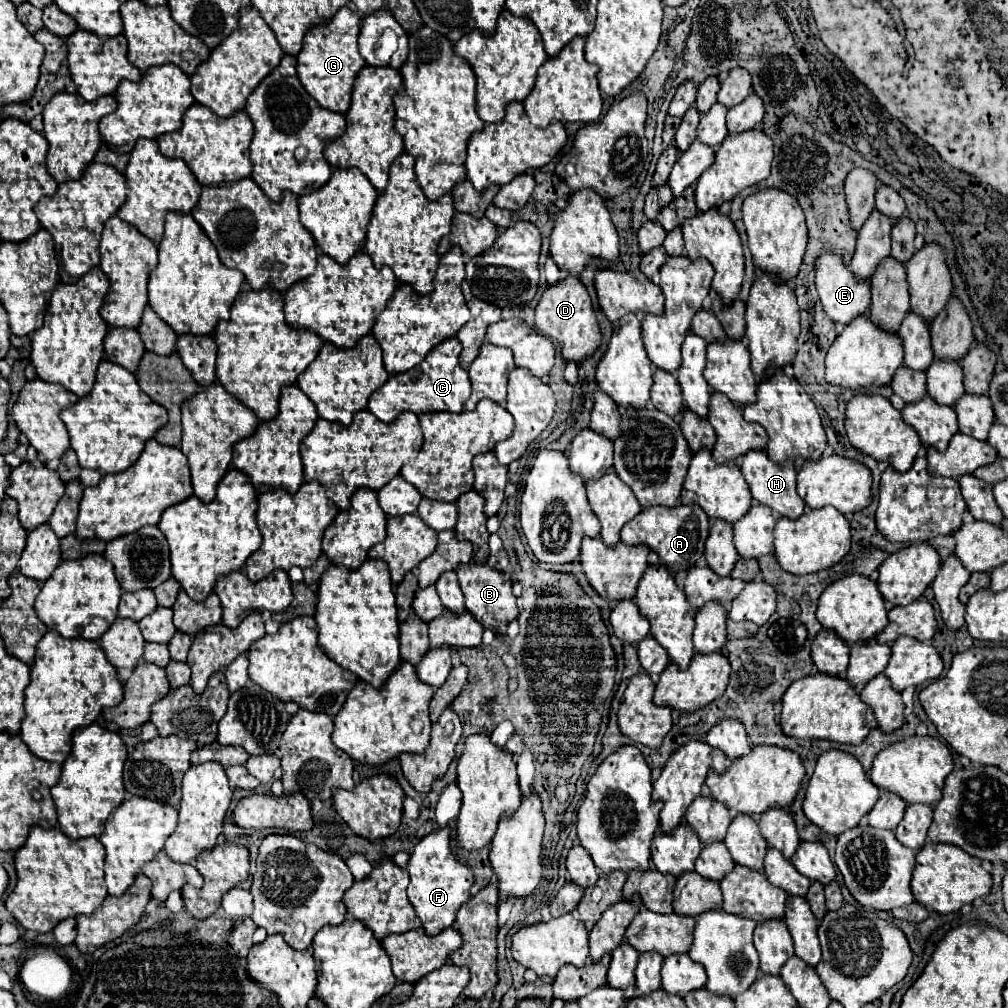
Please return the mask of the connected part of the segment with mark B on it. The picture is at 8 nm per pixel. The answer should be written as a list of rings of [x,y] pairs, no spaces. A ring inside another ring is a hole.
[[[487,562],[485,564],[459,564],[457,566],[457,576],[459,576],[459,584],[461,590],[465,594],[465,606],[467,610],[489,630],[497,632],[497,634],[505,634],[507,624],[517,618],[517,604],[515,604],[515,596],[511,592],[511,580],[505,578],[503,572],[491,568]]]

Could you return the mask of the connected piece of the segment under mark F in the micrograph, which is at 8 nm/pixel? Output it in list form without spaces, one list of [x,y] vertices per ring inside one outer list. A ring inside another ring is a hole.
[[[433,830],[425,838],[421,838],[417,842],[417,846],[413,848],[407,870],[411,876],[411,882],[407,888],[409,902],[413,904],[415,914],[421,918],[425,932],[429,936],[435,936],[455,922],[455,912],[459,910],[459,906],[463,902],[467,902],[471,898],[469,890],[475,882],[473,868],[471,868],[471,864],[453,856],[451,844],[447,844],[445,830]]]

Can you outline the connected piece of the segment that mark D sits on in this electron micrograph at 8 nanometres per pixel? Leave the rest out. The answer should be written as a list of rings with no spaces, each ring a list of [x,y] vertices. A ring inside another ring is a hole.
[[[571,276],[545,288],[535,308],[535,328],[539,330],[539,334],[551,338],[561,348],[565,360],[575,360],[577,364],[583,358],[591,356],[595,348],[601,344],[601,332],[589,292],[579,278],[571,278]]]

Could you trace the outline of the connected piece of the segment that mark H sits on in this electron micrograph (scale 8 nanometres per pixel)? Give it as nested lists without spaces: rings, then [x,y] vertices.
[[[749,450],[747,454],[743,454],[739,464],[741,464],[741,472],[743,472],[743,476],[751,488],[755,502],[769,506],[773,512],[777,512],[777,516],[799,518],[803,514],[805,502],[797,494],[797,470],[795,470],[793,462],[777,464],[767,456],[765,450]]]

